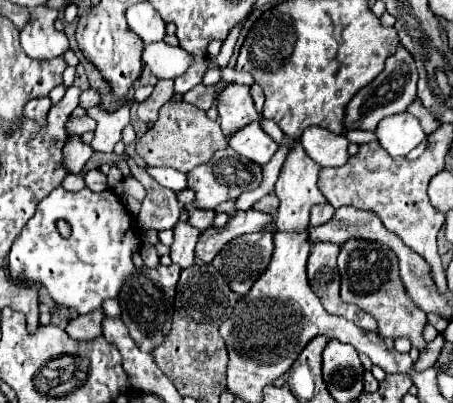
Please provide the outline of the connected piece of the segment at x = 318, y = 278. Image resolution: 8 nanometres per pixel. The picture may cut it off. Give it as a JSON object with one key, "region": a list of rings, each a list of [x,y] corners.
{"region":[[[315,242],[311,248],[311,256],[307,260],[307,276],[313,292],[319,296],[323,308],[329,314],[343,316],[351,322],[355,322],[363,330],[377,332],[375,320],[365,314],[363,310],[349,310],[349,304],[345,304],[339,298],[339,274],[337,274],[337,254],[339,246],[331,242]]]}

